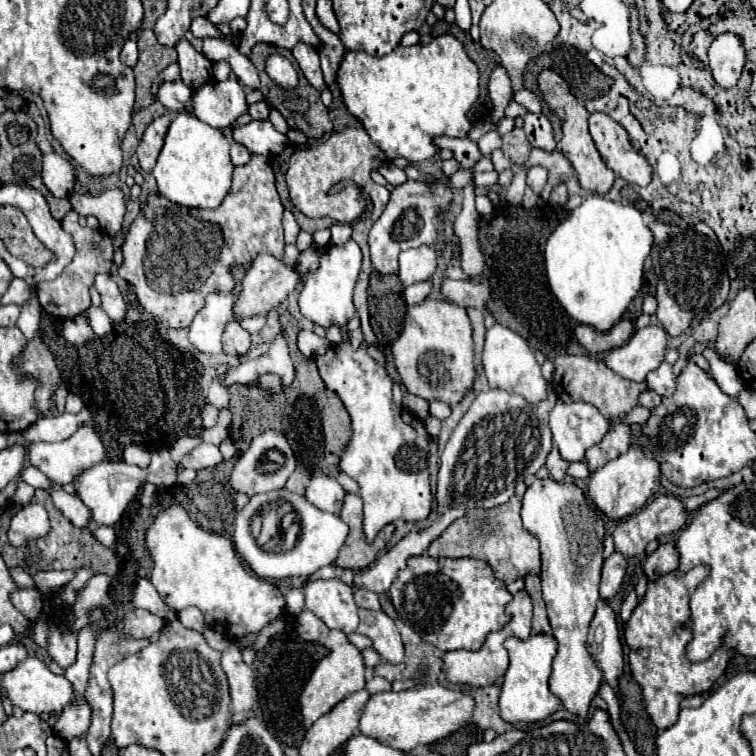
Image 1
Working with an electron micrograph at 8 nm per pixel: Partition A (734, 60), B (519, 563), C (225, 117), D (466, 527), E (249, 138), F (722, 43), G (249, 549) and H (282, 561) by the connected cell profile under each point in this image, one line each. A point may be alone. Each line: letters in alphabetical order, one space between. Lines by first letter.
A F
B D
C
E
G H

